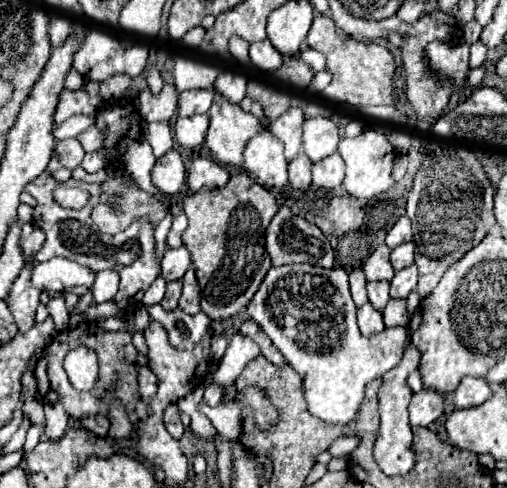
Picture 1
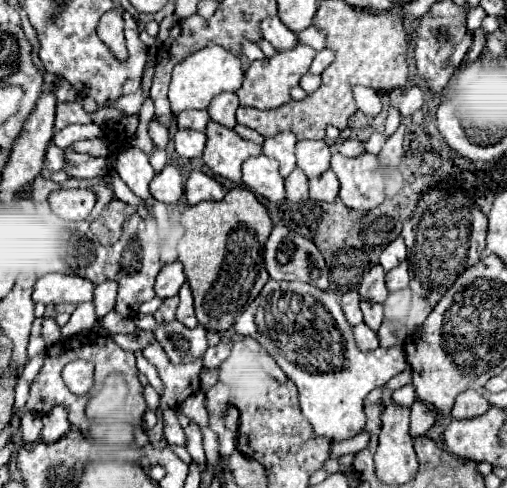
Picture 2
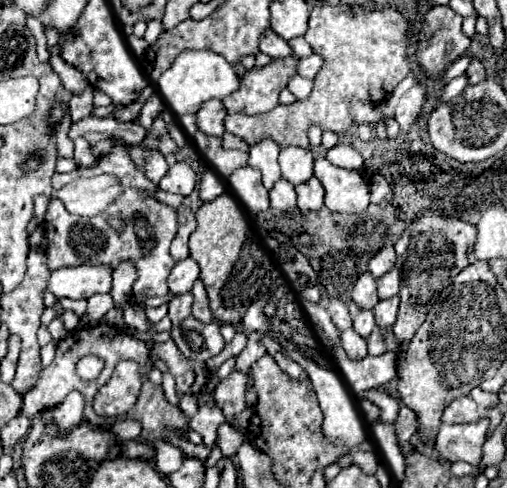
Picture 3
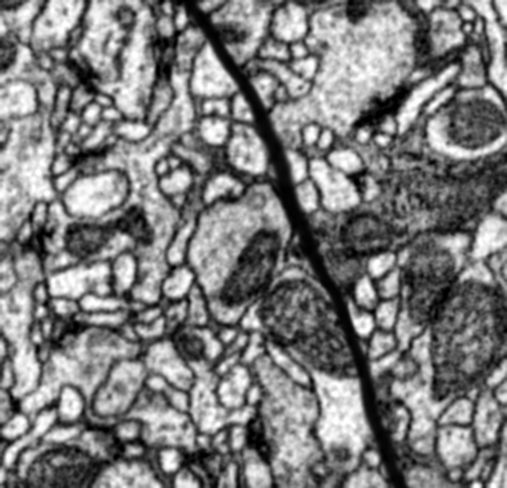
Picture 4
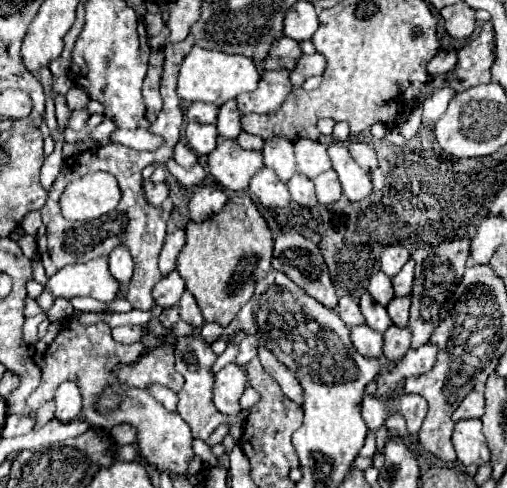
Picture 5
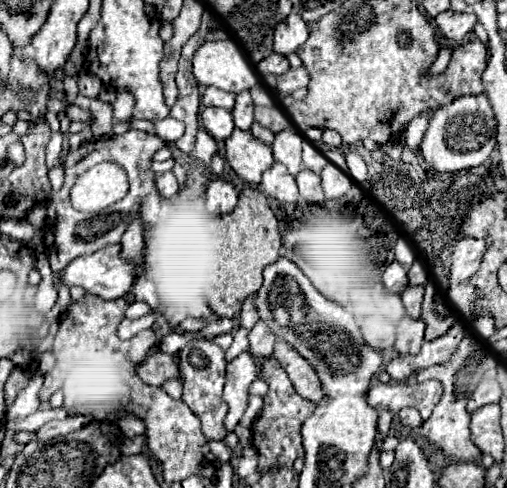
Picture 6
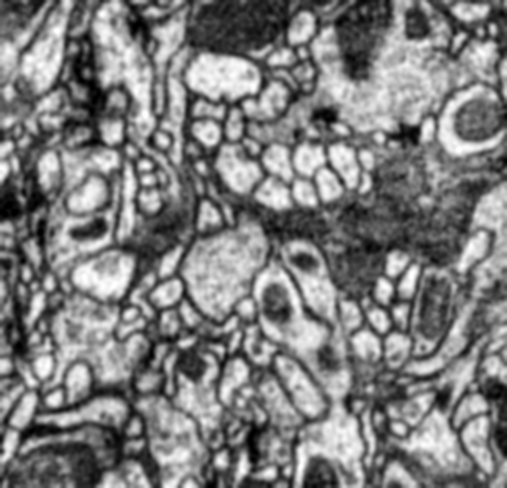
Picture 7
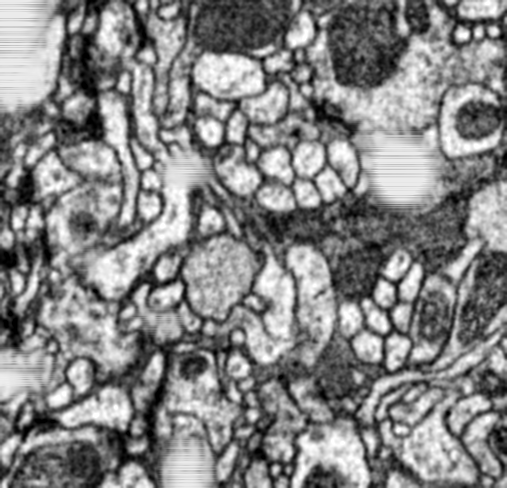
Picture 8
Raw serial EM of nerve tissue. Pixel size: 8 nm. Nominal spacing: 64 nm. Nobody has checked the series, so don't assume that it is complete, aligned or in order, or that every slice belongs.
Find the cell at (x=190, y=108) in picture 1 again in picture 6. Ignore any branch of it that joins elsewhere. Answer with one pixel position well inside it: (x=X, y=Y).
(x=213, y=98)

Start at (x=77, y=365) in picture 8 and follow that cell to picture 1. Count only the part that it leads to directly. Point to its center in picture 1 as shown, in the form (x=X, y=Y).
(x=57, y=423)

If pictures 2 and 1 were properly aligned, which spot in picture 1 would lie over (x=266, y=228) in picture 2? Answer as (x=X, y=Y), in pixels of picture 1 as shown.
(x=270, y=215)

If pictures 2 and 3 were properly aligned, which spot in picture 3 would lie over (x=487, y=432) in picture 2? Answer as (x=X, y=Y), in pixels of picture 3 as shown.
(x=478, y=436)

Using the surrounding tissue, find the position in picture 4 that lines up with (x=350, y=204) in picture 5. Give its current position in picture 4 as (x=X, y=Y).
(x=332, y=213)

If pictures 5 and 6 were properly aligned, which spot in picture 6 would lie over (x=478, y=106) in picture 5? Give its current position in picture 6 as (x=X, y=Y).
(x=465, y=118)

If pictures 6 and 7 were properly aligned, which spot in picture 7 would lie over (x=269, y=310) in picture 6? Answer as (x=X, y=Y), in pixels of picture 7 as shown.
(x=260, y=318)

